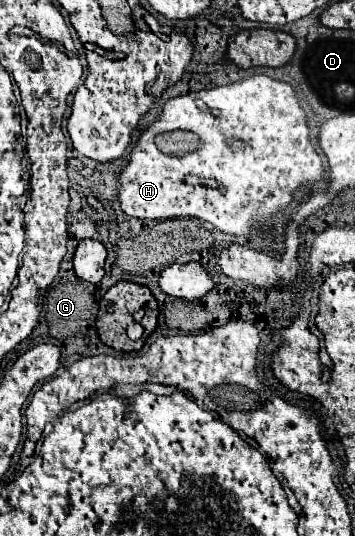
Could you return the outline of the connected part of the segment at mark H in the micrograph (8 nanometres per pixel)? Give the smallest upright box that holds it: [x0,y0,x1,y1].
[117,75,323,239]

